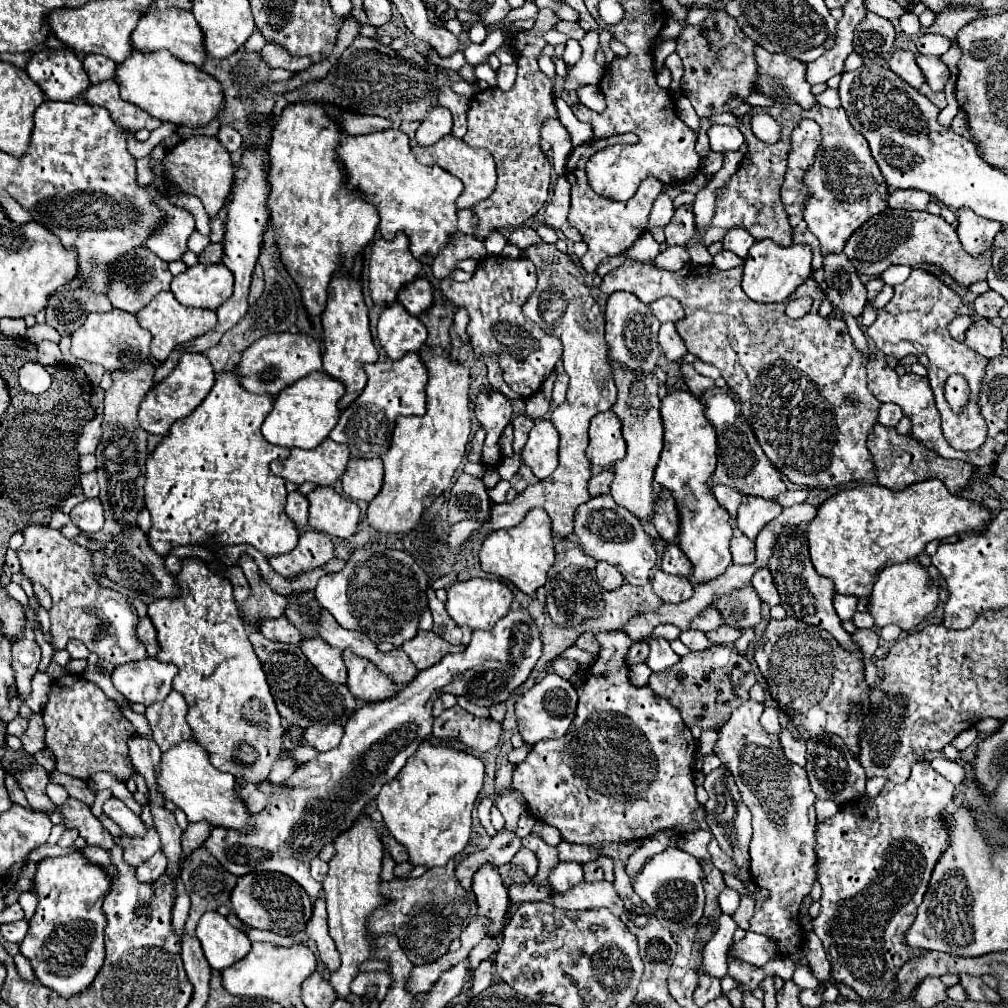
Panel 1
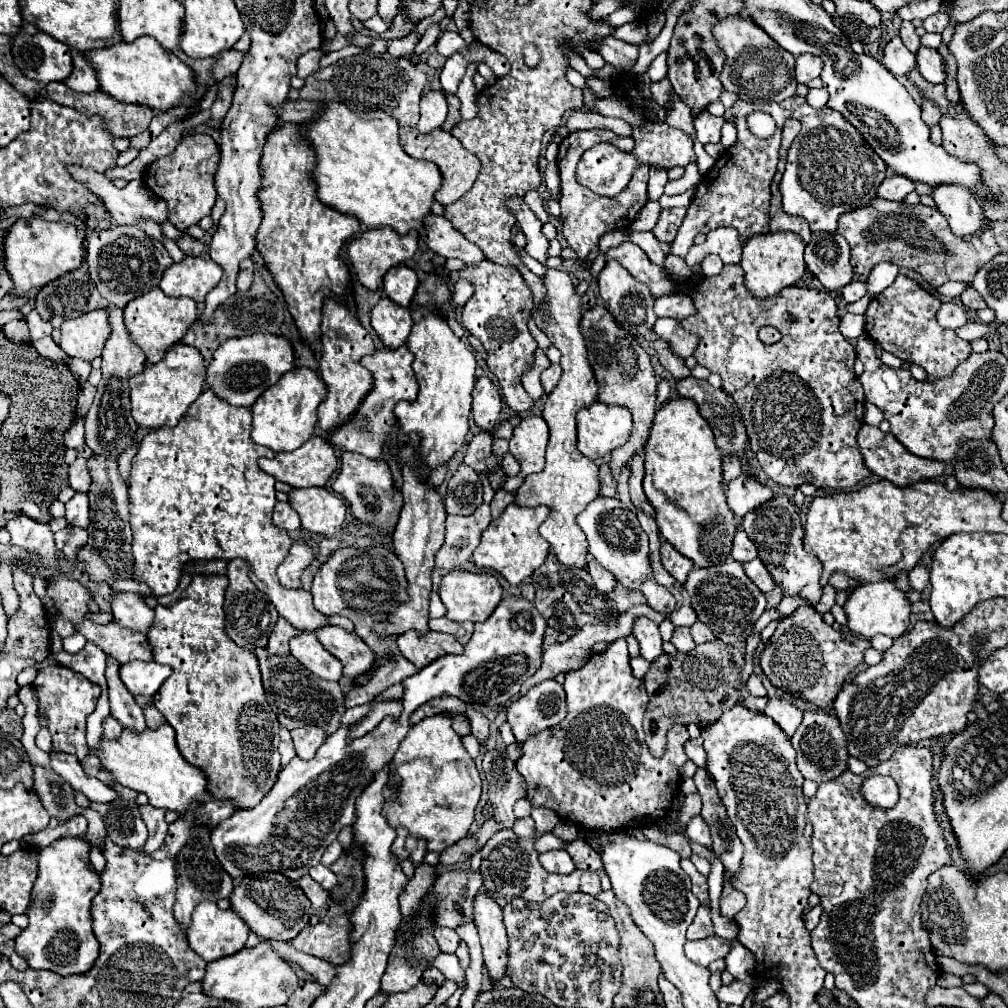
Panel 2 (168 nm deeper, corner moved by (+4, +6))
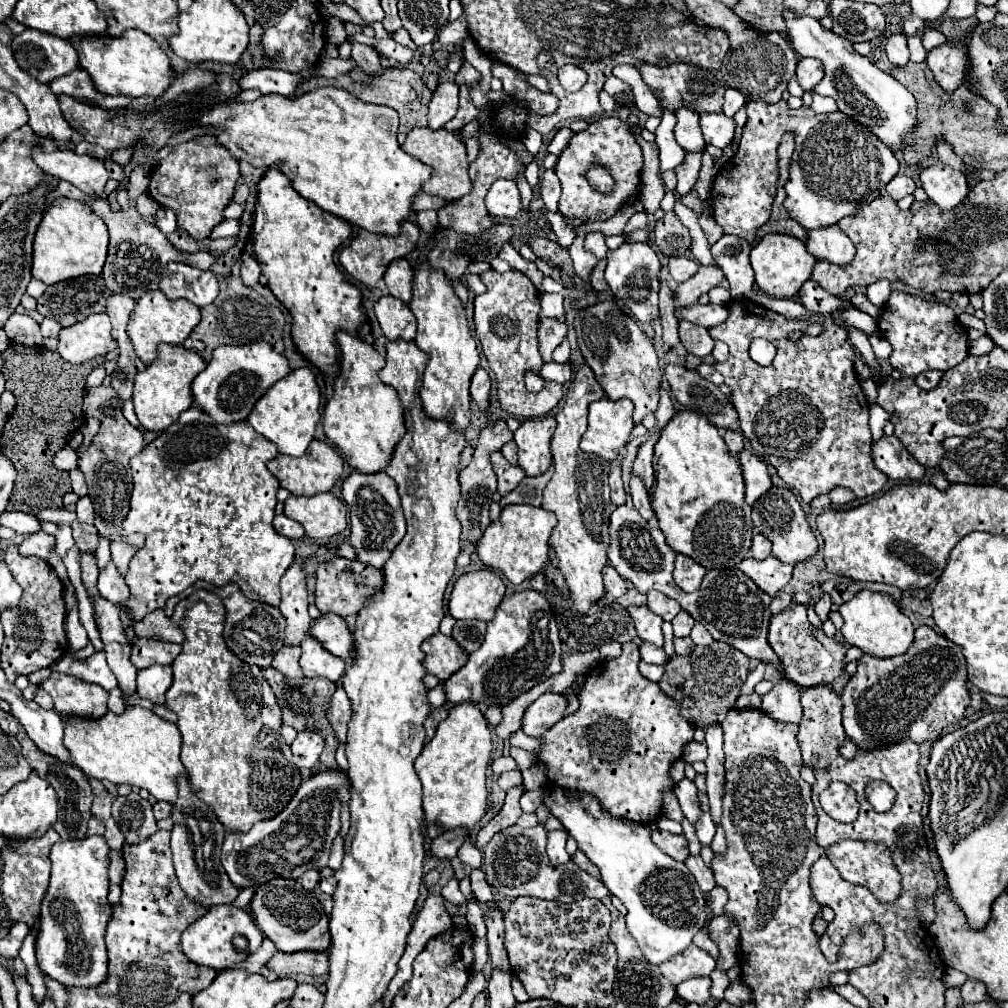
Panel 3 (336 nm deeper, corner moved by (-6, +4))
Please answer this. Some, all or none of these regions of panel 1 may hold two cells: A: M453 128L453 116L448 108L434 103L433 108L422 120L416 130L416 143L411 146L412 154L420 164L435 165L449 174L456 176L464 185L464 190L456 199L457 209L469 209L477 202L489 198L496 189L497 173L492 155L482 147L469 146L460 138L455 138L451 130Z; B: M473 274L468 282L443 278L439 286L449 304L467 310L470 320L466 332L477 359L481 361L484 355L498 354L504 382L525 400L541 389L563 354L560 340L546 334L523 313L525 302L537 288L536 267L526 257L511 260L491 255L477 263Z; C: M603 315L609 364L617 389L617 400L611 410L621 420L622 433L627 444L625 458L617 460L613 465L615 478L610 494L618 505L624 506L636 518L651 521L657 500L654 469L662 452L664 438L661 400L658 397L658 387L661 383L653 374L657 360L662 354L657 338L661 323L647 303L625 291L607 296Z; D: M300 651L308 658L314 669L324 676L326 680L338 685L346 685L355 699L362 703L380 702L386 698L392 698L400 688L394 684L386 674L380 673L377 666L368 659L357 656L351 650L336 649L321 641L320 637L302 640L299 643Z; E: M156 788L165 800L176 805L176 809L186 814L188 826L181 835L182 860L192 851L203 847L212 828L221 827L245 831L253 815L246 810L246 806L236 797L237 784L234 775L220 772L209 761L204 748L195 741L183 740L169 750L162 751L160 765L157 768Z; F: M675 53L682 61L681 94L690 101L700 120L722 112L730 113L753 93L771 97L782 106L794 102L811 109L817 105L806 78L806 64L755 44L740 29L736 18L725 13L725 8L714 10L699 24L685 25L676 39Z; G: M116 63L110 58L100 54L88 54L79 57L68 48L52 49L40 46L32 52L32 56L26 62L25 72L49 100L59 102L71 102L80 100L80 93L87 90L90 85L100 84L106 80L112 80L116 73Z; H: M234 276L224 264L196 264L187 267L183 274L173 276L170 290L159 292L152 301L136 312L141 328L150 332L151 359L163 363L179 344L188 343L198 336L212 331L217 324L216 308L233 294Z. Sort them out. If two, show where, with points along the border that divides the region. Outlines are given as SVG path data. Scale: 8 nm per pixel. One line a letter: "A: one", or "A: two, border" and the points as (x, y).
A: two, border (451, 133), (447, 133), (429, 145), (424, 146), (416, 143)
B: one
C: two, border (610, 358), (626, 368), (640, 369), (643, 372), (652, 373)
D: two, border (341, 650), (341, 658), (346, 668), (345, 684)
E: two, border (189, 823), (204, 820), (215, 826)
F: two, border (757, 45), (753, 49), (753, 55), (758, 77), (755, 80), (753, 92)
G: two, border (82, 57), (82, 66), (91, 84)
H: two, border (169, 290), (186, 306), (206, 307), (214, 311)

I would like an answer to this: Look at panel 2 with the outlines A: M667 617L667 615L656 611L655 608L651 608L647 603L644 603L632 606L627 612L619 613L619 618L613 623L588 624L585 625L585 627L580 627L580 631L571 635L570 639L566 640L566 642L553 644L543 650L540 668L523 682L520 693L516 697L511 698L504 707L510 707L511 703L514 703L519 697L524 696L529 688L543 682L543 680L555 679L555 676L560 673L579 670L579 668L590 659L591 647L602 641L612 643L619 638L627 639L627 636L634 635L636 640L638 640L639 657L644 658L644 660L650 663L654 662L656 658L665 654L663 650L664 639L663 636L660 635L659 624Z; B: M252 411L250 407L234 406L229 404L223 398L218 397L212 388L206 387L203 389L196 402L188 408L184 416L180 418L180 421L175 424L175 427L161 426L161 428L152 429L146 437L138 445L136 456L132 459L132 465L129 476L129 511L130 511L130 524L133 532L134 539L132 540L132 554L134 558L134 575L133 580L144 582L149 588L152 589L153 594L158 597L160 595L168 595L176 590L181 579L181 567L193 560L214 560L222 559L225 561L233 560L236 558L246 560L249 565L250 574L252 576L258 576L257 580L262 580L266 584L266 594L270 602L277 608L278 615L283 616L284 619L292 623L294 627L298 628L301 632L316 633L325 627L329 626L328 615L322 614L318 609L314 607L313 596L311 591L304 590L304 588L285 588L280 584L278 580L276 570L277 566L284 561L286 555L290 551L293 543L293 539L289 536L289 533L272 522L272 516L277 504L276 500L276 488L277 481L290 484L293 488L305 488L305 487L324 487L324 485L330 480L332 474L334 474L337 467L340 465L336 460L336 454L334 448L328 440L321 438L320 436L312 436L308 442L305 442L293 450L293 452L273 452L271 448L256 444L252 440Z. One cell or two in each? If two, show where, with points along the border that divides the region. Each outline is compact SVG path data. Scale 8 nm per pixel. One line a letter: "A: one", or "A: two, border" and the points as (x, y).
A: two, border (658, 625), (648, 617), (638, 616), (634, 620), (632, 634)
B: two, border (276, 452), (270, 458), (261, 457), (258, 460), (258, 465), (277, 480)

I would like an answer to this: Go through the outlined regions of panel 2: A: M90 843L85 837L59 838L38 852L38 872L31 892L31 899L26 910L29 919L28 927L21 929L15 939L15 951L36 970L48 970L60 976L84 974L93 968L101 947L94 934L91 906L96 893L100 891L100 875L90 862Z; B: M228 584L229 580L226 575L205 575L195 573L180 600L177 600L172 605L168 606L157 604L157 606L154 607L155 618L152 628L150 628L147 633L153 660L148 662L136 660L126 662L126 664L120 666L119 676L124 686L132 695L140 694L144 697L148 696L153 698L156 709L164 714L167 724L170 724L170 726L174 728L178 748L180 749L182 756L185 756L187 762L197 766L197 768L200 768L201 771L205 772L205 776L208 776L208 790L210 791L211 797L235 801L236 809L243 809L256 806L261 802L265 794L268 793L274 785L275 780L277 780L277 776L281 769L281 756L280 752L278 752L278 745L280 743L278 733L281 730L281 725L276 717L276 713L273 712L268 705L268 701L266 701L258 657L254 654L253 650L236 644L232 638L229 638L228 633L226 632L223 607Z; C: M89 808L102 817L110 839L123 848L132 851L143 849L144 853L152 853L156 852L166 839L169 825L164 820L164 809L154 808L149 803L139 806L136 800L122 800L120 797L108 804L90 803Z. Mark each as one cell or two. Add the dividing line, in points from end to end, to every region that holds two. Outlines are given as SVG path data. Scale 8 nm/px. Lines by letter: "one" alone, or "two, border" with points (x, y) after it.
A: one
B: two, border (153, 660), (167, 663), (171, 668), (171, 673), (159, 686), (153, 697)
C: two, border (139, 806), (138, 811), (148, 833), (142, 846), (143, 848)

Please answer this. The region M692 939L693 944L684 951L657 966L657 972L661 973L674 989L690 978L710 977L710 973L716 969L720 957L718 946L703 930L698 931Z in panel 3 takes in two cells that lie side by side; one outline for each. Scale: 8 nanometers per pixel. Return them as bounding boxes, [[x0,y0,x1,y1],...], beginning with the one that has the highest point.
[[692,931,720,960],[657,944,717,989]]

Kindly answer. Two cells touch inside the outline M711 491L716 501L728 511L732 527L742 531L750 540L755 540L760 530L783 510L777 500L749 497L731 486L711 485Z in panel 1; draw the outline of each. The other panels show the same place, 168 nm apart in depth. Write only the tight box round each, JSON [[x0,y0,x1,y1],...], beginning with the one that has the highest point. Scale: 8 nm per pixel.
[[711,484,743,528],[735,495,782,540]]

